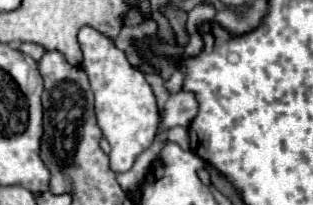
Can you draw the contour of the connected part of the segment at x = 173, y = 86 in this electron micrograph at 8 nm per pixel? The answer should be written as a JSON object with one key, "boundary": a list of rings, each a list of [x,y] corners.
{"boundary":[[[175,71],[175,73],[165,81],[165,89],[173,95],[173,93],[181,91],[181,87],[183,87],[183,75],[181,75],[181,71]]]}

